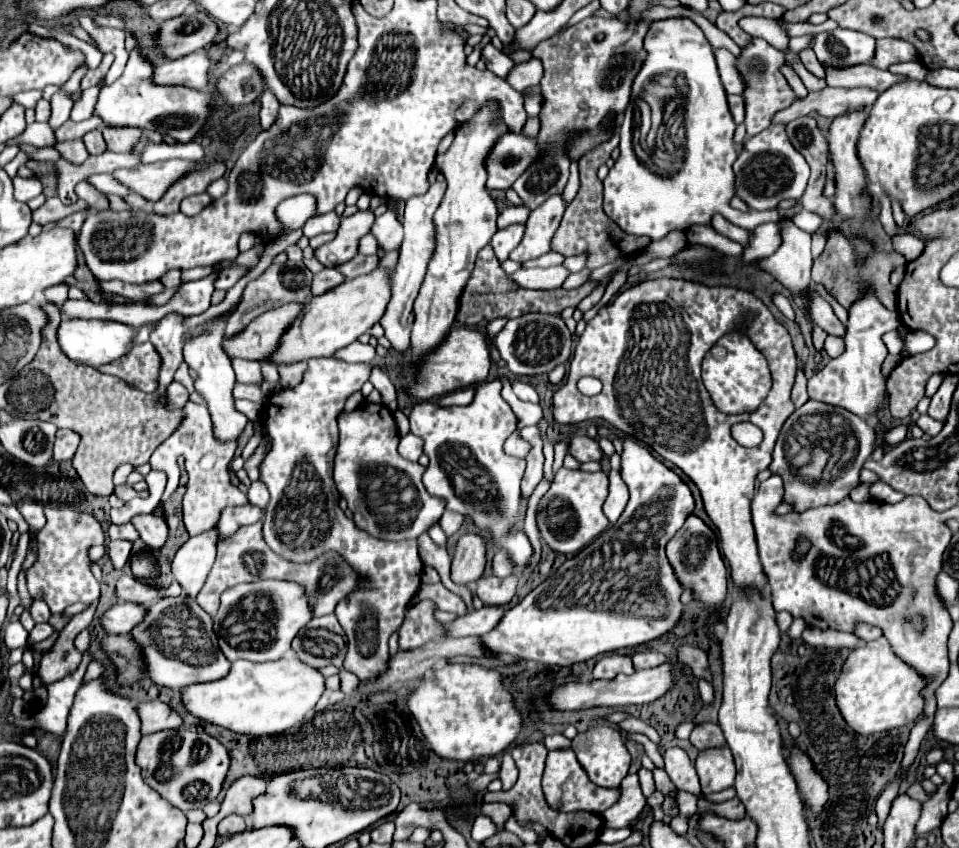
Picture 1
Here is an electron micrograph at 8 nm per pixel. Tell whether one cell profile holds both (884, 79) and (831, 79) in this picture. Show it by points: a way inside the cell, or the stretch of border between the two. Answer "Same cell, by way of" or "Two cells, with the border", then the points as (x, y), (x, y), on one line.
Same cell, by way of (858, 78)

